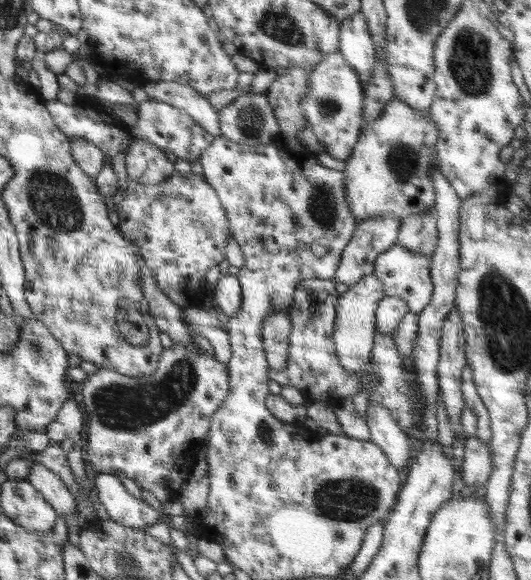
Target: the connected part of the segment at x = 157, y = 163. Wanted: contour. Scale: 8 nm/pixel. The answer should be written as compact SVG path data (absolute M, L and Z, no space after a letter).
M138 139L125 154L127 177L132 181L154 185L176 173L172 161L152 143Z

